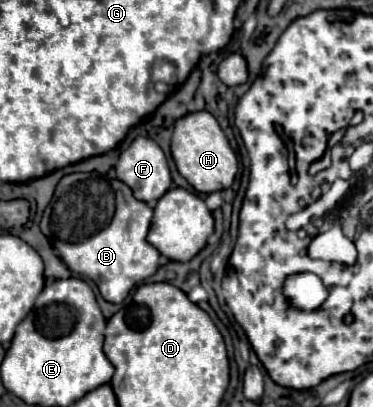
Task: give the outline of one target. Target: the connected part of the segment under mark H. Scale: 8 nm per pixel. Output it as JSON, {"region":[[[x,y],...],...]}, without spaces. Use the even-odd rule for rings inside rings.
{"region":[[[194,112],[176,120],[172,134],[172,158],[178,172],[190,182],[190,186],[200,194],[218,192],[230,188],[238,172],[238,160],[230,148],[228,138],[218,126],[210,112]]]}

